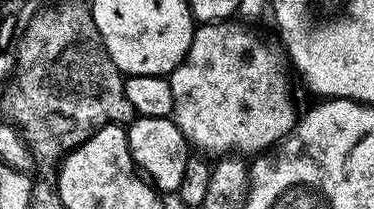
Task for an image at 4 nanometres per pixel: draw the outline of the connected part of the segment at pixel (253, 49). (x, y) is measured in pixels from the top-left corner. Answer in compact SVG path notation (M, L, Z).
M235 22L200 23L195 29L187 57L175 67L169 77L173 90L175 125L183 131L188 145L195 147L196 144L197 147L212 152L215 158L259 152L270 144L278 145L295 131L297 123L295 100L287 93L288 65L280 49L275 49L269 41L262 40L253 29L231 23Z

